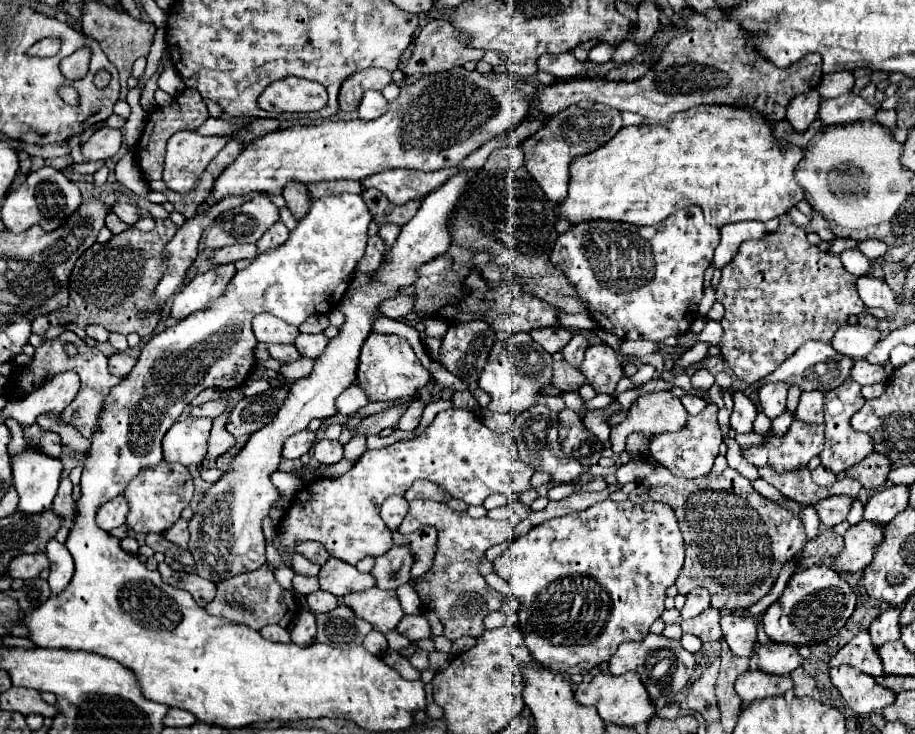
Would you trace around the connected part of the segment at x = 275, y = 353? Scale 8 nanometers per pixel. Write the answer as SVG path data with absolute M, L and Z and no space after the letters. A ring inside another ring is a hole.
M270 344L268 352L270 352L272 358L282 360L282 362L292 362L292 360L300 358L300 354L298 354L294 344Z

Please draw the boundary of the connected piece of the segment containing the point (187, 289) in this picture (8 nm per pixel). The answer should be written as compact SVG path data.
M220 264L216 268L210 268L208 272L196 274L174 296L170 316L176 320L182 320L198 310L206 310L214 298L226 292L226 286L234 274L236 274L234 264Z

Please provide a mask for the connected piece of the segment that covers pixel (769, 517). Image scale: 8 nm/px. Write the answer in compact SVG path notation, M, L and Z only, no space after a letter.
M652 456L646 460L654 466L654 472L640 482L638 490L630 492L628 498L634 504L660 500L674 508L686 542L686 562L676 578L680 594L686 596L694 588L704 586L714 600L714 608L746 610L770 592L786 560L798 556L808 542L804 524L786 508L760 496L752 488L752 482L734 468L696 480L684 480L672 476L662 464L656 464Z

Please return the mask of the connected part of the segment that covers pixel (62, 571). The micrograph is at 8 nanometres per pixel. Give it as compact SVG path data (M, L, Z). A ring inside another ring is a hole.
M56 540L48 542L48 558L52 562L50 566L50 576L48 576L48 584L50 584L50 592L52 594L62 594L64 588L68 586L72 574L74 574L74 562L72 556L68 552L68 548Z

